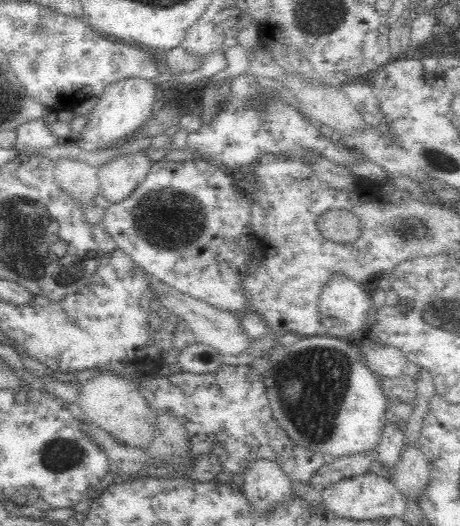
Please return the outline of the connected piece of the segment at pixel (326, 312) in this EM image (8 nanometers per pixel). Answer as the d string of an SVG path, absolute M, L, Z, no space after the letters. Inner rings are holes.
M347 274L332 275L321 290L317 302L322 334L350 341L360 339L367 333L376 302L377 299L370 298L366 293L365 286L349 279Z

